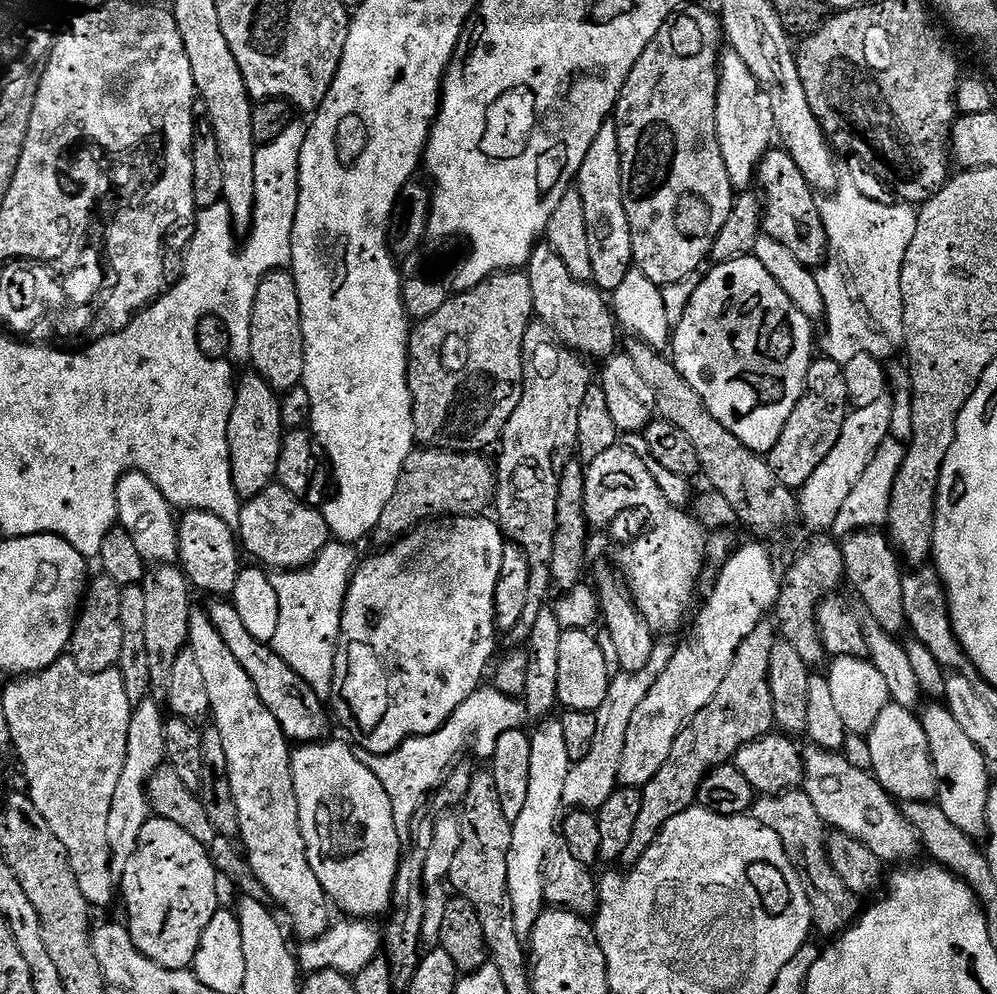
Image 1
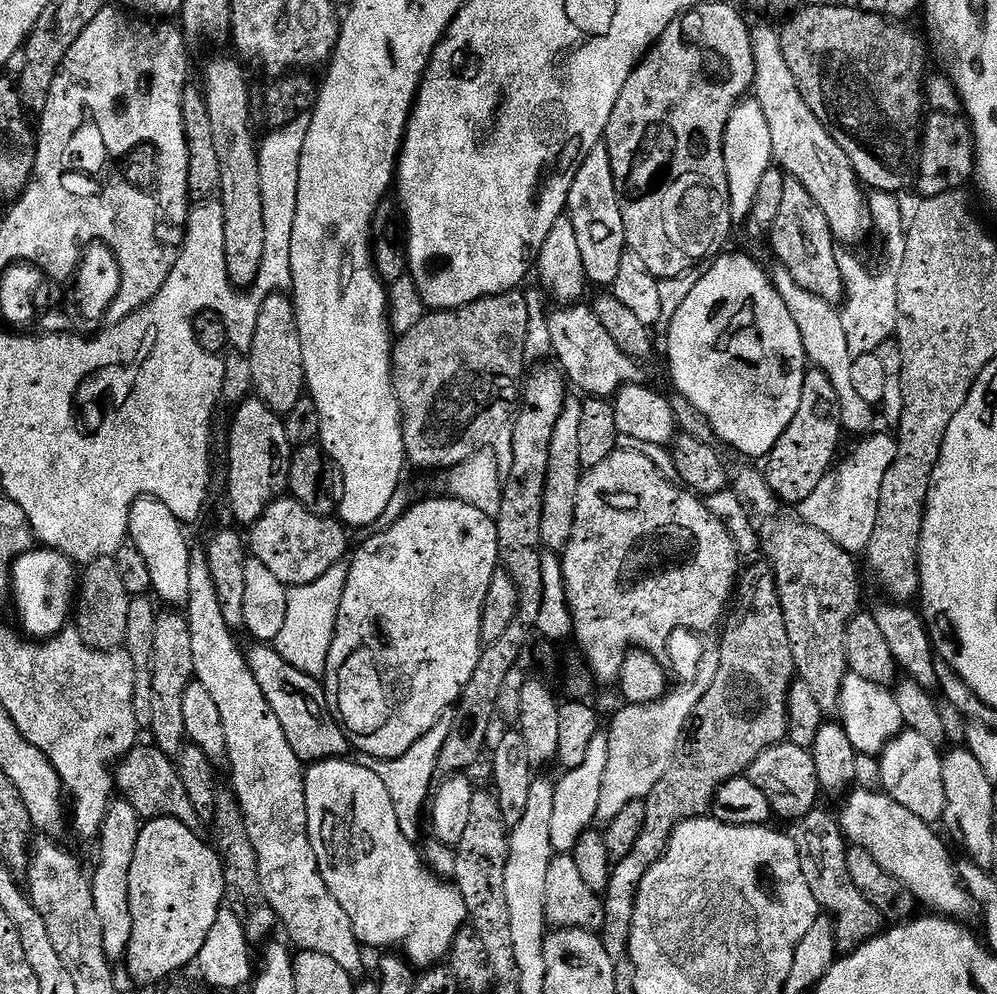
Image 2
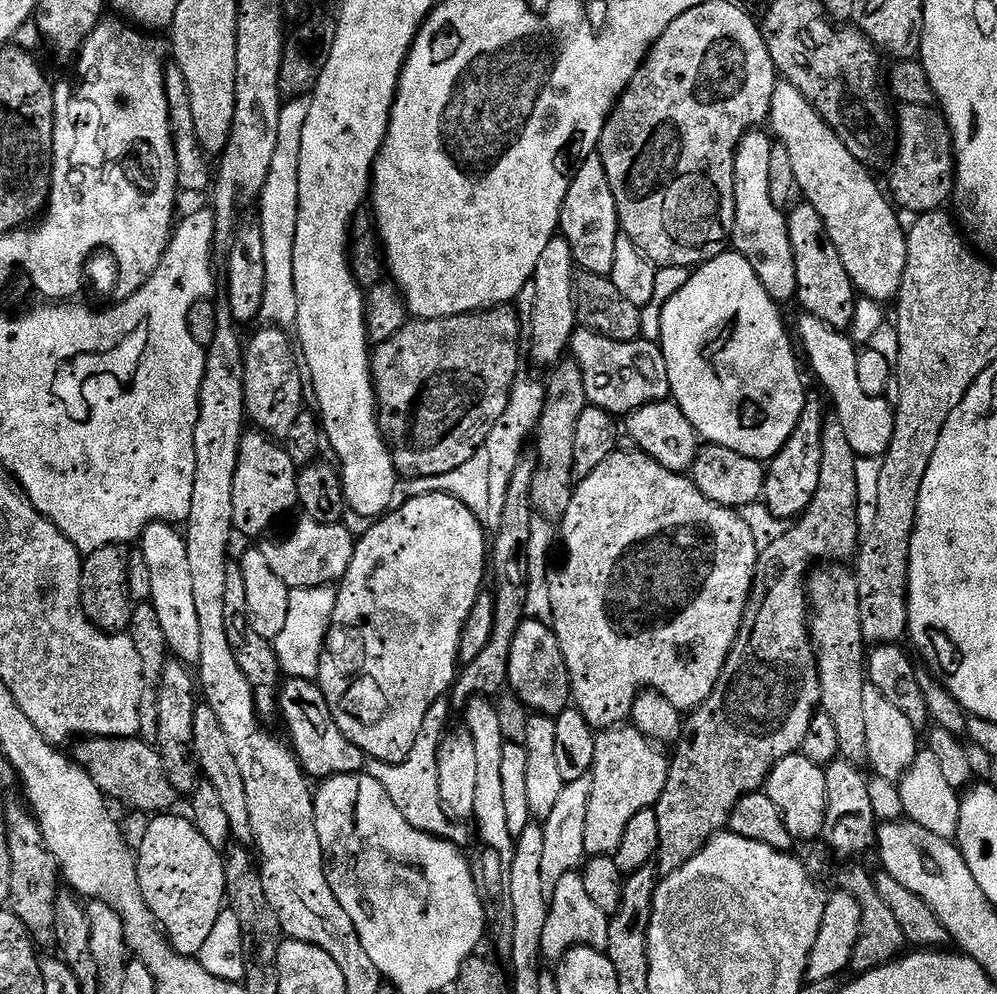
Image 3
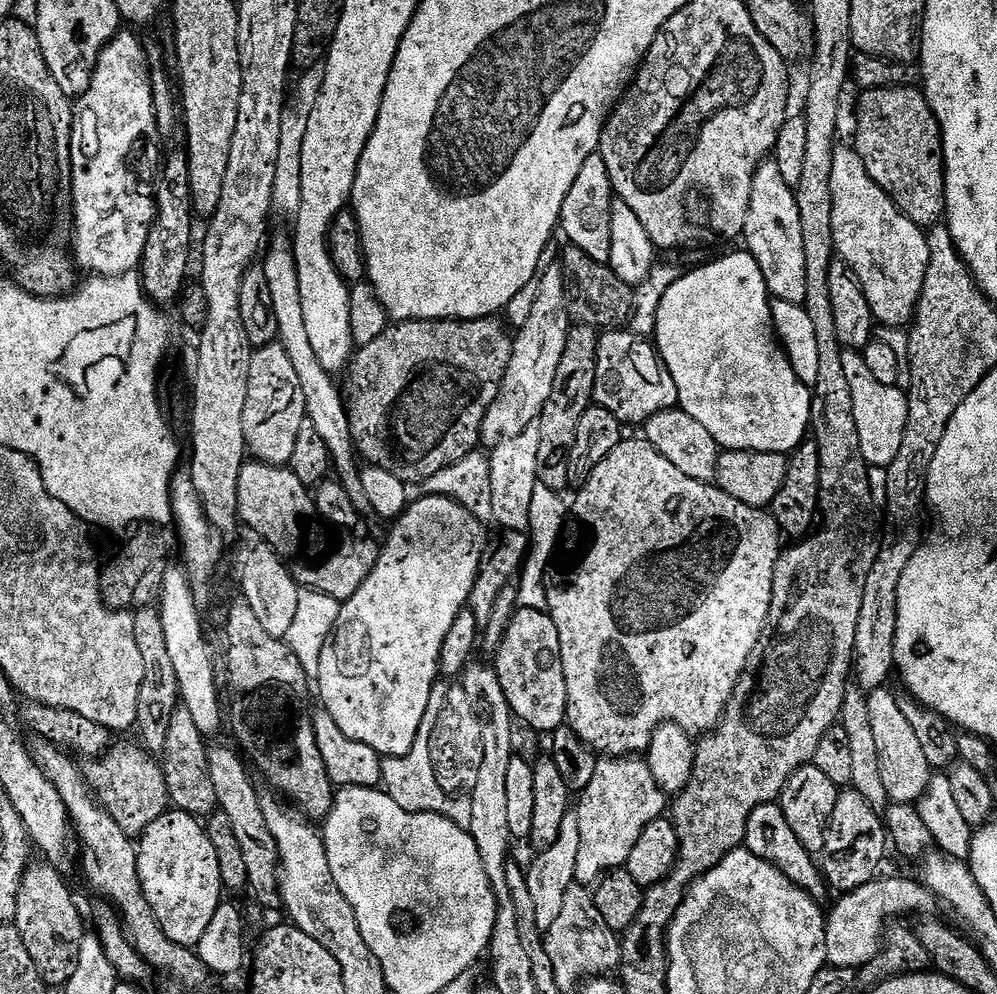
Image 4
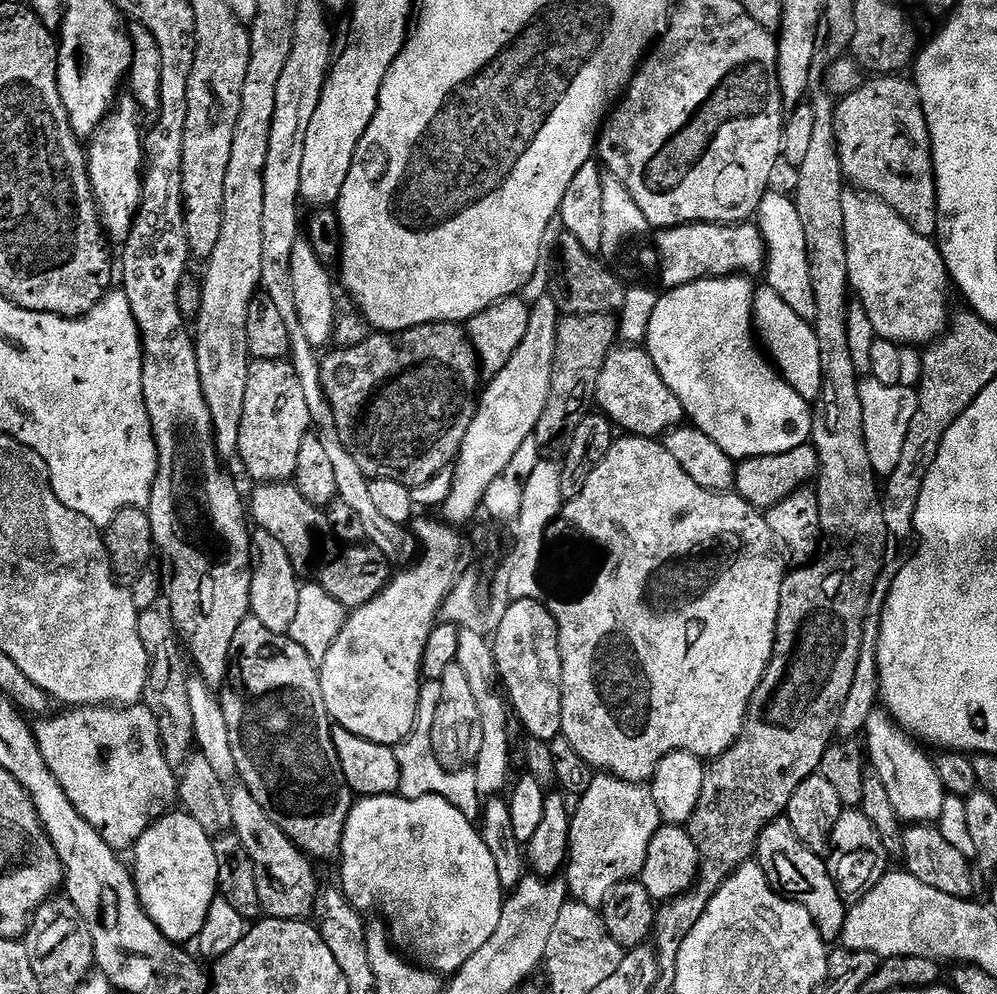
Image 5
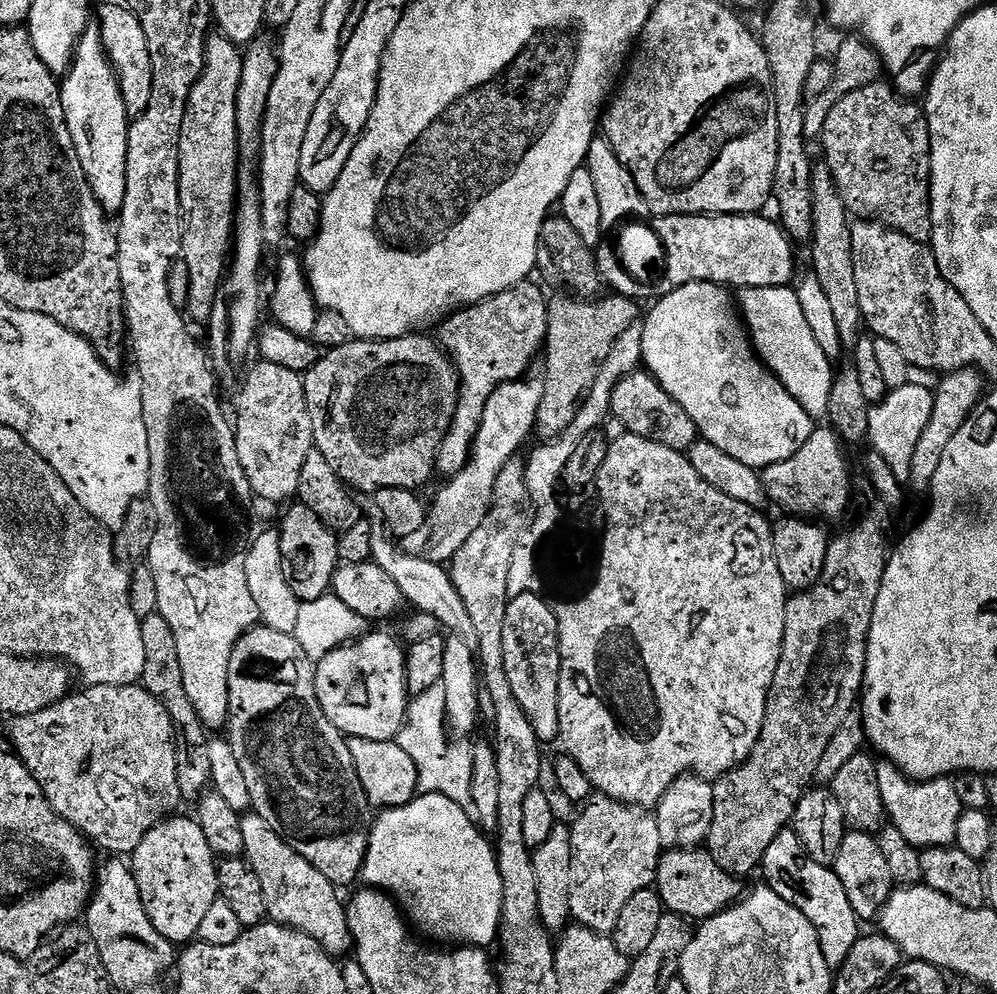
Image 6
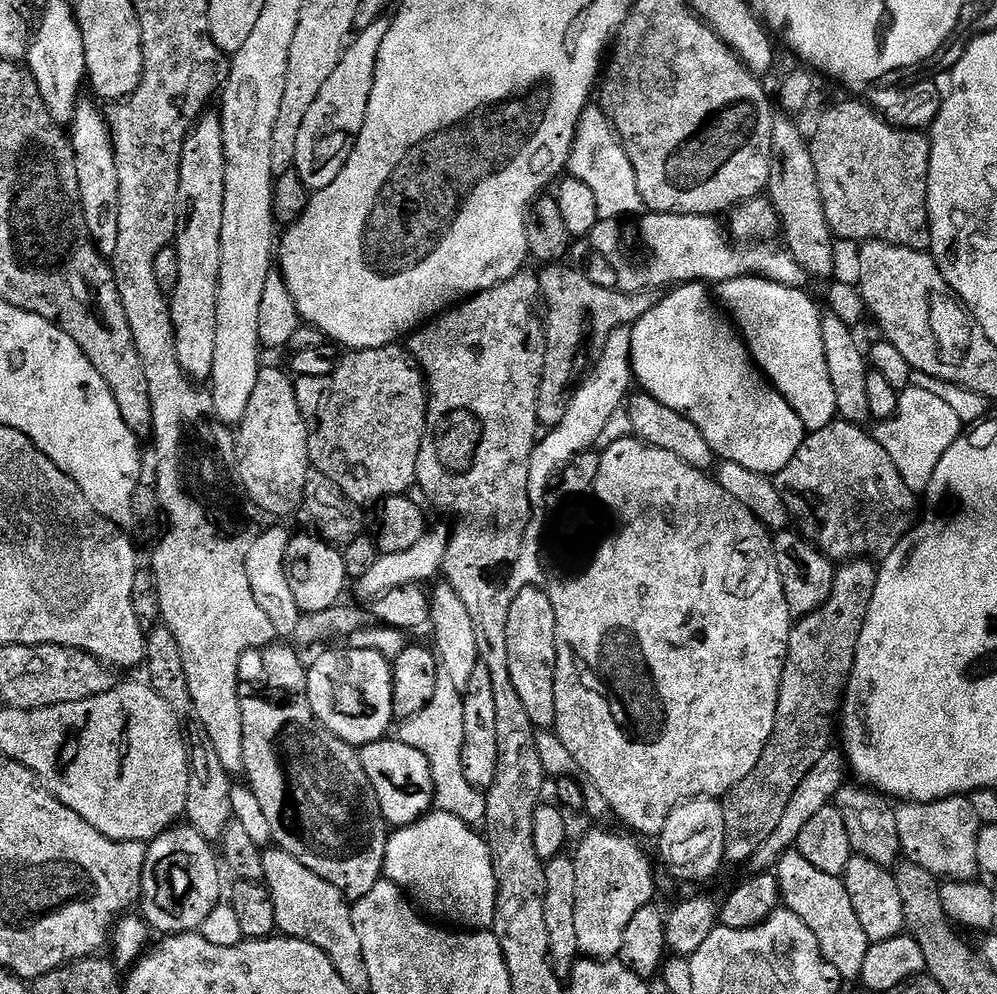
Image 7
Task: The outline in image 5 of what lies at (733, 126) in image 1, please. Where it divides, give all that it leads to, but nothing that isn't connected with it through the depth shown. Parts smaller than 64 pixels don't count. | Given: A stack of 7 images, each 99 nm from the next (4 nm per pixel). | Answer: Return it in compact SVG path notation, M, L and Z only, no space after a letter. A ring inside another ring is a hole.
M765 192L758 213L758 227L767 247L766 280L767 287L773 288L782 297L782 302L794 310L802 319L812 322L816 318L814 306L814 286L810 278L808 265L808 247L806 232L802 230L802 220L798 218L795 199L780 192Z

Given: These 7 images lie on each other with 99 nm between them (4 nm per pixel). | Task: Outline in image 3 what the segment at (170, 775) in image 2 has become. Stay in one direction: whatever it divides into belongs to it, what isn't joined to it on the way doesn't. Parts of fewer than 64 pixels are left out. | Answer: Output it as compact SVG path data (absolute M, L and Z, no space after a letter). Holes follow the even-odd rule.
M94 736L75 741L74 759L94 778L94 786L102 790L109 801L117 800L128 808L148 814L164 814L178 799L170 784L159 751L149 741L131 736Z

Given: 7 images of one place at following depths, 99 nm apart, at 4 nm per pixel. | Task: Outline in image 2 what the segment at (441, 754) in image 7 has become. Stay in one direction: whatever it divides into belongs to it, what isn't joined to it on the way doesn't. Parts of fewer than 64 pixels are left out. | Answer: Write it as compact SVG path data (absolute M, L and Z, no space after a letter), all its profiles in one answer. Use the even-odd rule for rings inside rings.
M452 710L442 713L438 722L434 722L434 726L430 726L430 730L426 730L426 734L422 734L422 738L418 738L418 742L414 742L414 746L410 746L410 750L406 750L406 754L402 754L394 761L380 762L375 765L374 770L378 774L378 778L382 778L386 790L390 794L390 802L394 802L398 826L407 840L415 841L416 835L420 832L420 823L423 820L425 823L425 808L433 795L434 781L437 779L438 754L450 734L455 717L455 711Z

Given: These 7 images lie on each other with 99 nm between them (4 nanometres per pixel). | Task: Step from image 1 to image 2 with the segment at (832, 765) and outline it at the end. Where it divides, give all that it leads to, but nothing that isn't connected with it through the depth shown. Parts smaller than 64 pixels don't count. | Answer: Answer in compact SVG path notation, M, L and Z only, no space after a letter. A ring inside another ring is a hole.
M853 791L844 809L838 812L838 823L849 845L866 850L886 874L898 878L904 891L911 892L917 901L929 904L933 913L957 921L967 921L971 912L977 911L972 893L960 881L957 865L944 845L944 840L933 825L926 823L918 814L910 814L906 806L898 806L883 791Z

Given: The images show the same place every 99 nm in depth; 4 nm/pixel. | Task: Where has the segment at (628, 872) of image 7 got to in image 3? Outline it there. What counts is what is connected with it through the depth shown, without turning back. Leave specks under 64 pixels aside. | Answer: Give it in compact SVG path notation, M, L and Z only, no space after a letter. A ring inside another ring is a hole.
M617 726L597 735L594 766L590 773L590 806L586 808L586 853L589 857L612 856L622 842L622 834L626 834L626 826L630 826L630 818L647 808L655 809L656 803L660 801L660 795L668 781L670 760L656 748L659 747L635 726Z

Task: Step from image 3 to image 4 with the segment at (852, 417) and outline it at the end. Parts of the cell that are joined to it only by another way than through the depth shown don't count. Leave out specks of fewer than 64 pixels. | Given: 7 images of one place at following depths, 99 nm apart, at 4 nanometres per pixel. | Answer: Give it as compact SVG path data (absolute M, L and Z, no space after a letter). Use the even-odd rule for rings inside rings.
M845 351L842 366L846 370L846 383L850 385L850 398L854 402L854 426L858 428L858 446L862 450L862 458L869 469L888 469L890 462L898 458L902 434L906 434L908 393L900 386L882 386L882 382L870 374L859 351Z

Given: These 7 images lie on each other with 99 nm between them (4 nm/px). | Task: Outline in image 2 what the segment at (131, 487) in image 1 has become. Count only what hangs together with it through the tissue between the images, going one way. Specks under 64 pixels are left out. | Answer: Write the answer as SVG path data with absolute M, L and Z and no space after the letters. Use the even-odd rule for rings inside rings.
M141 498L134 502L130 510L128 535L131 543L146 558L146 567L150 569L152 592L157 601L165 600L168 606L187 605L190 598L190 558L192 548L184 537L185 525L160 500Z

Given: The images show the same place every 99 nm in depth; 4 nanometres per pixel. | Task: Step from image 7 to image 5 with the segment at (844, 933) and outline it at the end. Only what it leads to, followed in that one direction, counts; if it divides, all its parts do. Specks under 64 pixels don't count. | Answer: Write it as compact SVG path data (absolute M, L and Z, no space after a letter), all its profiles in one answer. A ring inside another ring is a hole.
M787 815L771 820L764 827L760 837L756 839L754 860L783 895L795 904L801 904L810 914L810 918L814 918L822 939L832 942L835 936L837 939L843 933L845 897L836 889L834 878L828 872L825 857L814 854L801 842L798 834L794 834L794 826L790 826Z

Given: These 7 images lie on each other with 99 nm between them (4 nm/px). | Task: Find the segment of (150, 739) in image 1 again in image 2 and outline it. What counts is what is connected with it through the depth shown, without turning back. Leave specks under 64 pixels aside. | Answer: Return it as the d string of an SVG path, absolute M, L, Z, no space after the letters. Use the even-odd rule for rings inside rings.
M123 798L113 799L104 824L100 827L100 862L96 866L96 873L91 873L90 879L94 894L94 910L98 910L98 918L102 922L102 946L112 962L125 959L132 937L130 866L134 863L134 849L138 846L141 827L142 821L138 810L134 810L134 806L130 806L130 802Z

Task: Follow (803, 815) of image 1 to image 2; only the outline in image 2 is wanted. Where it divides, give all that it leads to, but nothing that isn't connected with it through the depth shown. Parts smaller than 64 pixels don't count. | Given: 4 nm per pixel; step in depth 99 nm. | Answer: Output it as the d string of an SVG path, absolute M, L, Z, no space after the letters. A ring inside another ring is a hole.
M817 810L799 821L798 828L804 831L798 836L798 847L804 855L804 874L821 909L834 921L837 945L844 950L855 950L867 940L880 935L886 924L885 917L866 899L864 892L851 878L848 869L850 845L844 839L837 817Z

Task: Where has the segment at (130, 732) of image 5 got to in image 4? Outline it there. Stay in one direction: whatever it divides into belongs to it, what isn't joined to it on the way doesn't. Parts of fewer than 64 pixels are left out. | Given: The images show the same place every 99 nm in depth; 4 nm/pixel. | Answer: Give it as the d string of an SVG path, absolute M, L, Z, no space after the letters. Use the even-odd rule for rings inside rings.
M113 743L103 756L89 759L83 765L82 771L96 799L110 814L110 818L114 818L114 822L122 826L127 836L133 838L143 836L150 822L154 822L169 811L170 801L163 767L145 752L139 743Z

